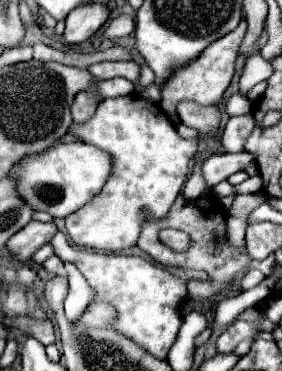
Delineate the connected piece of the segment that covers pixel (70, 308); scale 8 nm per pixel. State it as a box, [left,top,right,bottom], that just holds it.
[64,263,96,321]

